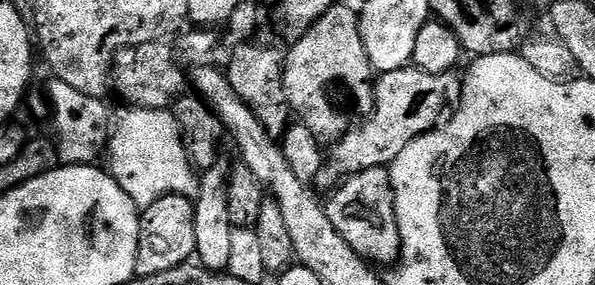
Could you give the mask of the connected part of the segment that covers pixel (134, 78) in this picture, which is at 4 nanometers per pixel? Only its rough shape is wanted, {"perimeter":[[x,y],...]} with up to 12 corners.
{"perimeter":[[167,41],[127,46],[111,77],[138,110],[167,110],[186,70]]}

